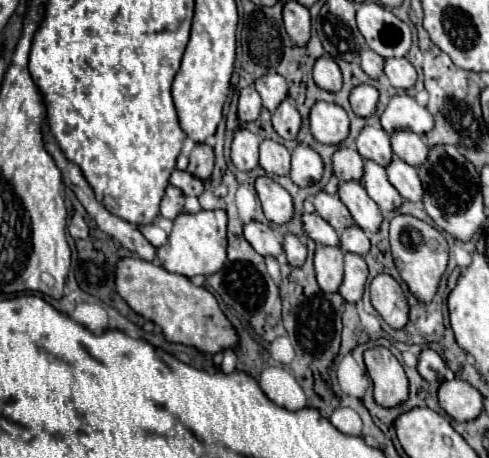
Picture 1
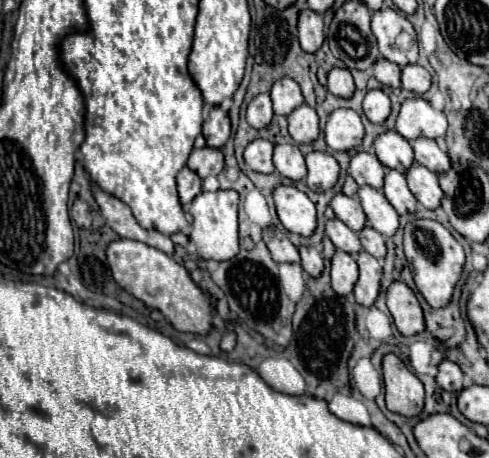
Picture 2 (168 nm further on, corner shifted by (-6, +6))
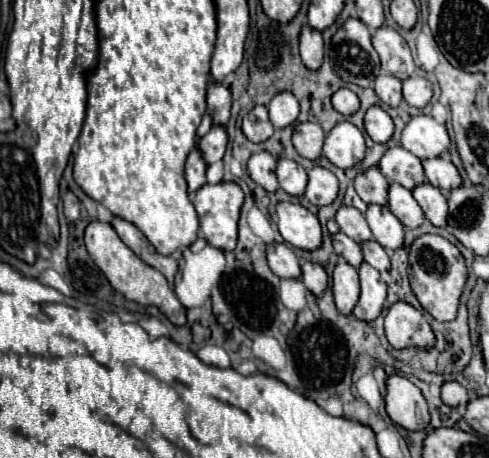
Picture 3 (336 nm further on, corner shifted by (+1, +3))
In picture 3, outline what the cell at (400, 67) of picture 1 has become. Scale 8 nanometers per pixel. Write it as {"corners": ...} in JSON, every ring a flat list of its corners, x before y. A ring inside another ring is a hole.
{"corners":[[413,75,409,79,403,81,403,97,409,105,413,107,425,107,431,99,433,91,431,91,431,83,425,79,425,77,419,77,419,75]]}

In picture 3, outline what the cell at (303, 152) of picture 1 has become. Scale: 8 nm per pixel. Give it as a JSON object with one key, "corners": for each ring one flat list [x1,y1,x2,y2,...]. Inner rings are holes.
{"corners":[[315,165,309,171,309,183,307,183,307,189,305,189,305,197,313,205,333,203,333,199,337,197,337,189,339,189,339,181,329,169]]}

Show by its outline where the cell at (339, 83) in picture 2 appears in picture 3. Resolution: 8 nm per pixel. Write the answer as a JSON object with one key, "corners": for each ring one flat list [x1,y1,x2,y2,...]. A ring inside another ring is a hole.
{"corners":[[347,87,337,89,337,91,333,93,333,97,331,97,331,103,333,103,333,107,335,107,339,113,343,113,343,115,351,115,351,113,355,113,355,111,359,109,359,99,357,99,357,95,355,95,351,89,347,89]]}

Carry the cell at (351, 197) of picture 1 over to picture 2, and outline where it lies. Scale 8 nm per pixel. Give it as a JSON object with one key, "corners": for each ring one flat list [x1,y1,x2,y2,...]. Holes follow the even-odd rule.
{"corners":[[362,186,358,192,358,198,362,202,362,208,368,216,368,224,378,230,382,236,394,236,394,232,400,226,400,216,394,210,394,206,386,200,386,196,378,190,372,190,370,186]]}

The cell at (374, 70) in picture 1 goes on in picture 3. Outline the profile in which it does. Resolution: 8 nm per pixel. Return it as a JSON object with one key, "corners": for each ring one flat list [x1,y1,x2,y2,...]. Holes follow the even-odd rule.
{"corners":[[377,75,377,81,375,81,375,93,377,97,391,105,391,107,397,107,401,101,403,101,403,95,401,95,401,81,393,75]]}

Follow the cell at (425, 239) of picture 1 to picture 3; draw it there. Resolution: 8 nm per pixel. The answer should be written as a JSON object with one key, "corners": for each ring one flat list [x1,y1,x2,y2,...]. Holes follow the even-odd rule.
{"corners":[[435,233,419,235,409,249,409,265,411,265,411,289,419,299,421,307,433,315,437,321,453,321,457,315,457,305,461,291,465,287,465,261,459,249,449,243,445,237]]}

